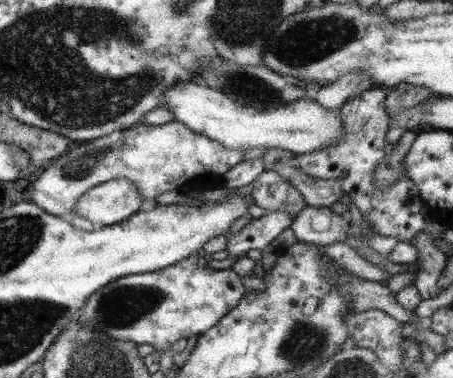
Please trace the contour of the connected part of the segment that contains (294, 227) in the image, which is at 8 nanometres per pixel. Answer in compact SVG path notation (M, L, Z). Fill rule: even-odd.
M307 206L293 218L289 230L295 234L297 242L325 246L347 236L347 222L343 216L335 216L329 208Z

